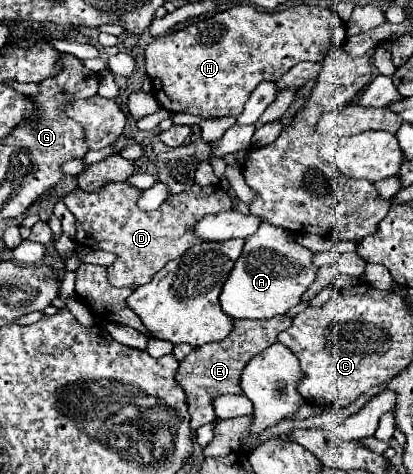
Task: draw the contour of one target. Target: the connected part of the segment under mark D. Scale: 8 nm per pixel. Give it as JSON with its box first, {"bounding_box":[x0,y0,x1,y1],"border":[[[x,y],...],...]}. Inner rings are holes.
{"bounding_box":[63,183,227,287],"border":[[[107,183],[95,193],[75,189],[63,197],[63,203],[77,217],[77,243],[83,247],[103,249],[117,255],[117,261],[107,267],[107,279],[115,287],[145,285],[169,261],[181,257],[189,247],[199,244],[193,229],[207,213],[227,211],[227,195],[219,185],[193,185],[179,197],[169,197],[155,211],[137,209],[141,189],[129,183]]]}

